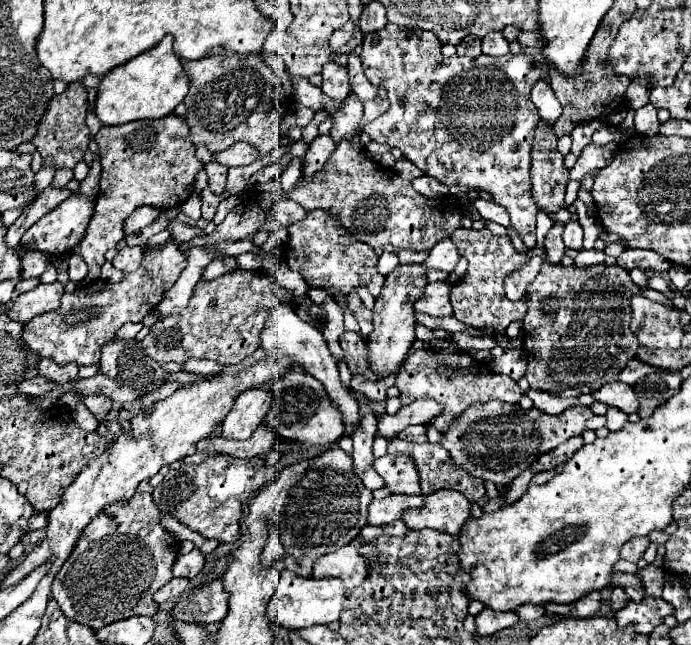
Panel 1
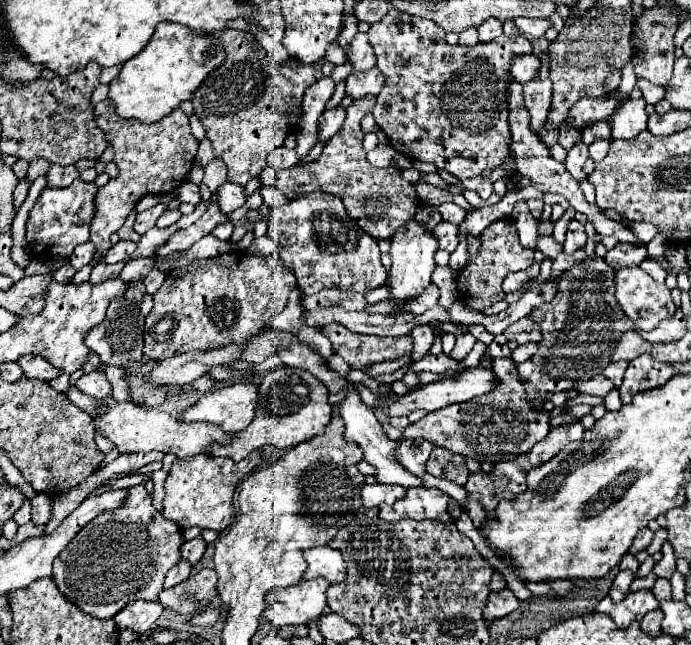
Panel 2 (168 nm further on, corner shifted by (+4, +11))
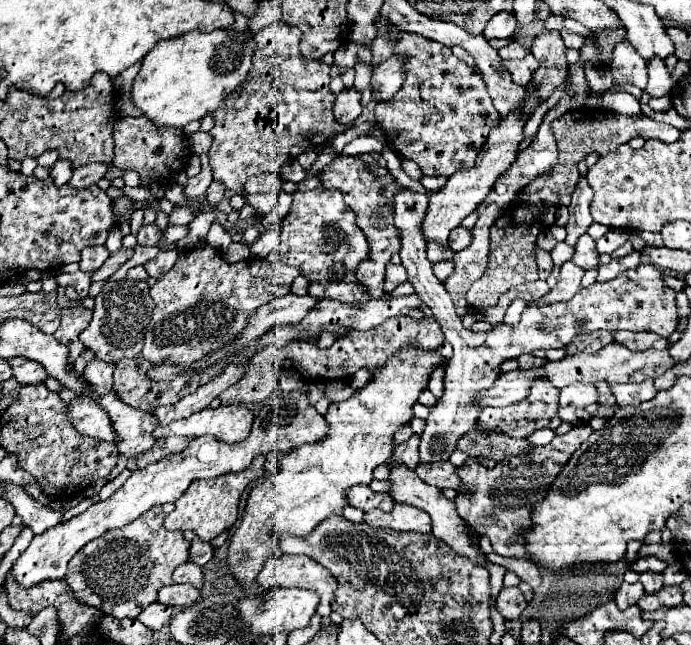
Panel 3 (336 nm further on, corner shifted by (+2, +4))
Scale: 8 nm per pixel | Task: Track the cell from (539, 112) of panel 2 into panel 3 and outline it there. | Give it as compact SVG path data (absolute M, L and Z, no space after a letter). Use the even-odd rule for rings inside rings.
M543 30L535 36L531 54L537 58L539 68L533 74L533 80L525 86L527 92L533 92L539 102L547 102L551 94L565 82L567 78L567 60L565 60L565 44L559 32Z

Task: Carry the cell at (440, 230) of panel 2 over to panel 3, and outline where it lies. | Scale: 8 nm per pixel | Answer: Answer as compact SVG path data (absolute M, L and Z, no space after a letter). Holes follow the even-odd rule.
M461 226L453 228L453 232L449 234L449 248L451 248L453 252L461 252L461 250L465 250L469 244L471 244L471 234L469 234L469 230L465 230L465 228L461 228Z

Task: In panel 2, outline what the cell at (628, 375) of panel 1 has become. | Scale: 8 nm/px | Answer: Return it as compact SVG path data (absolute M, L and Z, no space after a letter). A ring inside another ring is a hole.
M627 361L613 362L609 367L607 367L607 369L605 369L605 373L603 373L603 375L606 378L611 379L611 381L613 381L613 385L619 389L619 385L621 385L621 379L623 379L627 365Z

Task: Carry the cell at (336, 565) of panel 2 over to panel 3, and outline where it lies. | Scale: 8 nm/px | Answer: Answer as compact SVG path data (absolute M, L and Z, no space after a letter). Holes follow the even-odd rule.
M273 556L265 560L263 570L257 576L263 588L305 588L319 594L319 616L327 618L331 612L331 600L337 590L333 574L317 560L309 556Z

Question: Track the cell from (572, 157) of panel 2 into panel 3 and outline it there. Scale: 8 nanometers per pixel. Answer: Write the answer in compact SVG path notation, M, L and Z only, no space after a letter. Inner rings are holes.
M585 176L579 178L579 184L575 186L571 194L571 204L569 204L569 224L565 226L567 230L567 244L573 246L581 234L587 232L589 224L593 222L591 210L589 210L589 200L593 198L593 190L589 188Z

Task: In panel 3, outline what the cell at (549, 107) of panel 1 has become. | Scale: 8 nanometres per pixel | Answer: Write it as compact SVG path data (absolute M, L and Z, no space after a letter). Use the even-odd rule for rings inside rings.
M527 54L523 60L503 60L503 66L511 72L515 84L525 86L531 80L531 74L539 68L539 62L531 54Z

